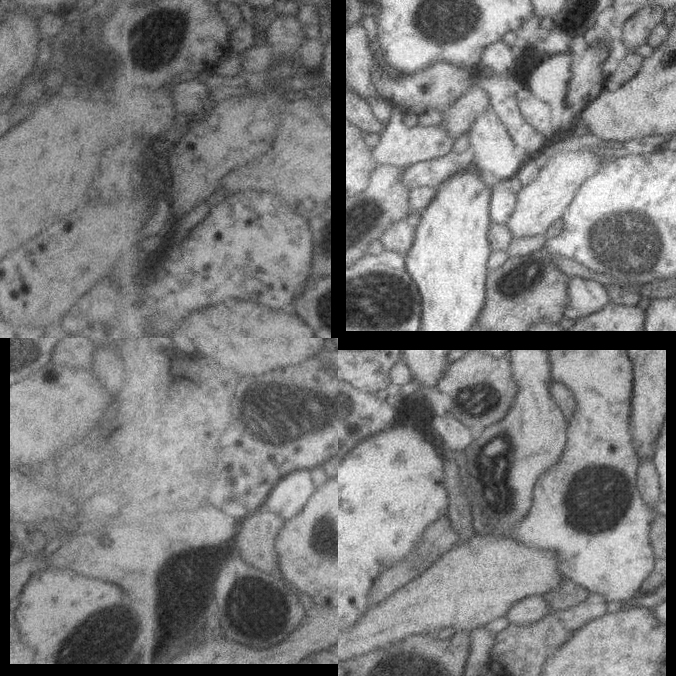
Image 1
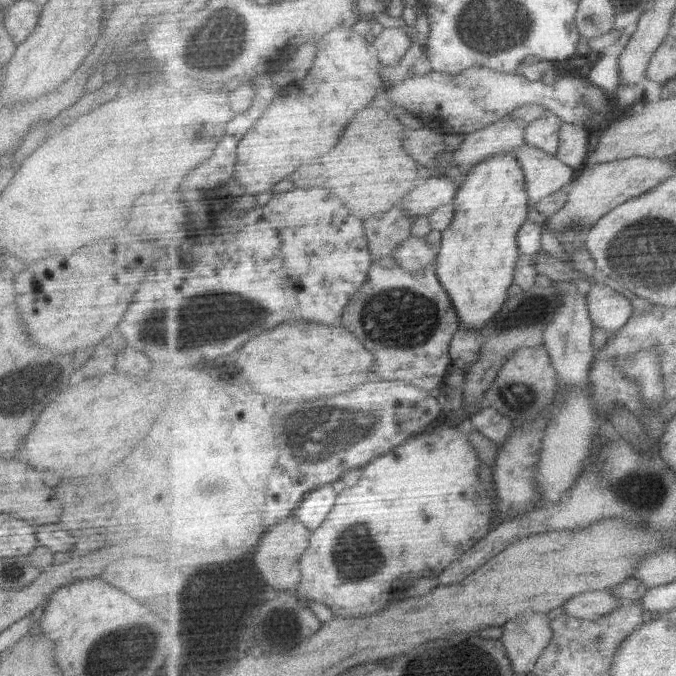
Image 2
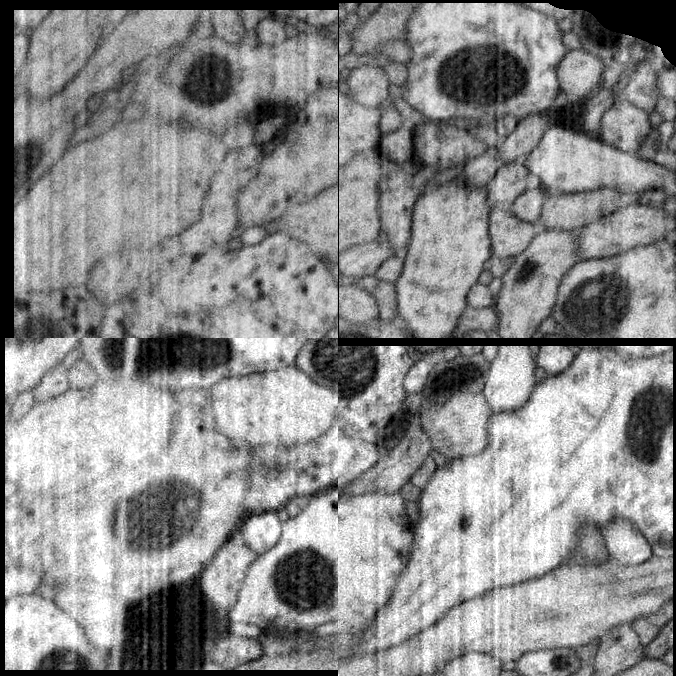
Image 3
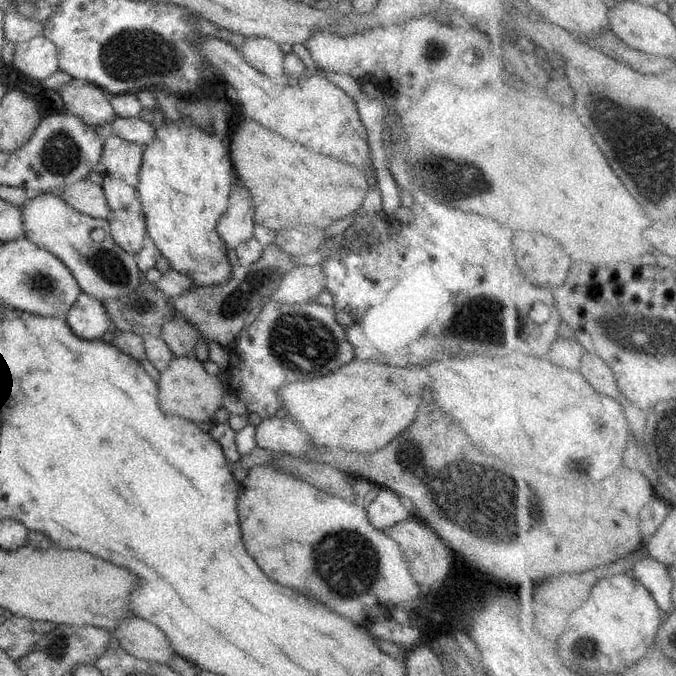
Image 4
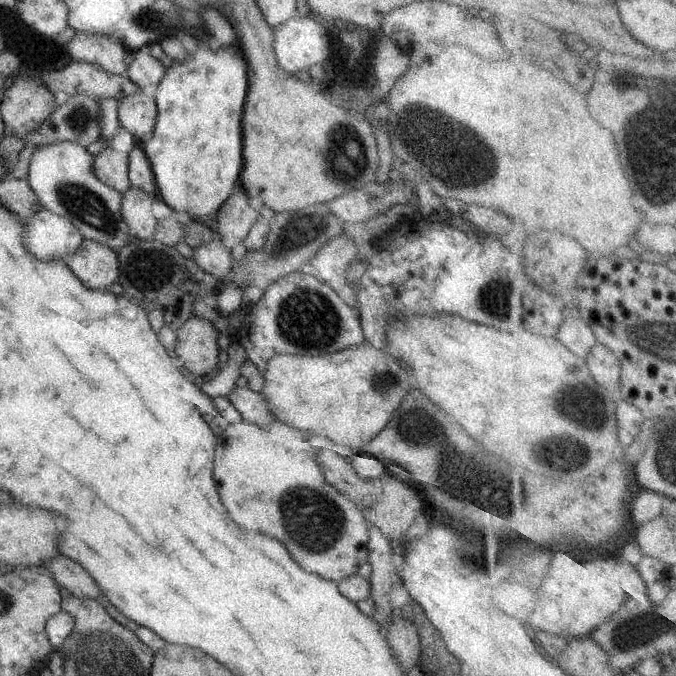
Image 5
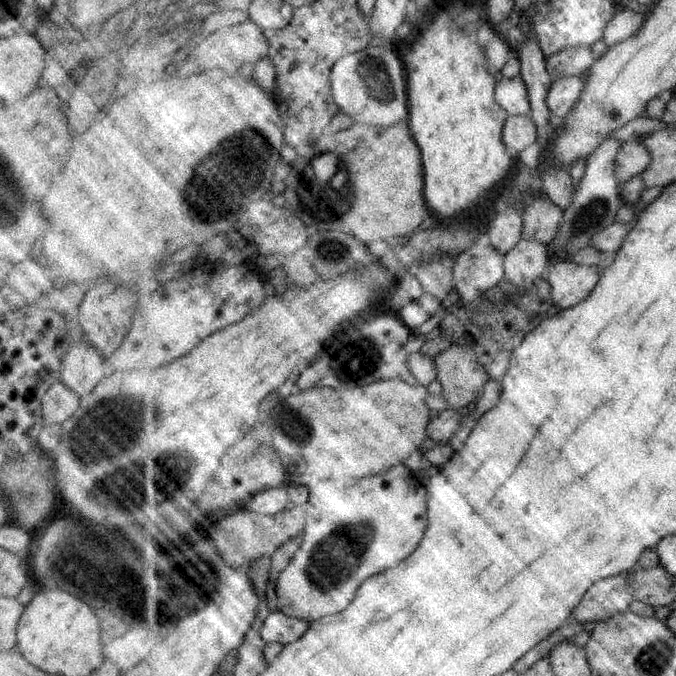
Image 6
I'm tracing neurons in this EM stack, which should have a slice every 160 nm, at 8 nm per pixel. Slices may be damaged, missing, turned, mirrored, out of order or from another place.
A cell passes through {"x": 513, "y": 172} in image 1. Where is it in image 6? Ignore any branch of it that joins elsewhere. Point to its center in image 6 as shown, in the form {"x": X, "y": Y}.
{"x": 527, "y": 261}

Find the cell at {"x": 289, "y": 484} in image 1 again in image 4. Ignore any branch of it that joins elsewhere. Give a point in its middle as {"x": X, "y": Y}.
{"x": 387, "y": 510}

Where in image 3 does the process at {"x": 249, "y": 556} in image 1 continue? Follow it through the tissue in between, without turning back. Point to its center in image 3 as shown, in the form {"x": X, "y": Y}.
{"x": 223, "y": 579}

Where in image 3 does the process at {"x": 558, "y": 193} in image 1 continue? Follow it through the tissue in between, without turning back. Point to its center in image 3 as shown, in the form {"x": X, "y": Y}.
{"x": 636, "y": 226}

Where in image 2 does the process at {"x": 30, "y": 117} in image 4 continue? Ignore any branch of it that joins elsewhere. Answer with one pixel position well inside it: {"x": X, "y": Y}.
{"x": 670, "y": 60}

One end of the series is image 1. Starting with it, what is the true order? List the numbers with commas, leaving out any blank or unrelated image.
1, 2, 3, 4, 5, 6

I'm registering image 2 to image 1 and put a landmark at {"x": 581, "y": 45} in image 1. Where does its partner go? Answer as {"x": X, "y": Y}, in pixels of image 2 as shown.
{"x": 612, "y": 62}

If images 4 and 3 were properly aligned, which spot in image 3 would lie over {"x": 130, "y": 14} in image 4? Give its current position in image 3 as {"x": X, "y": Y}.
{"x": 504, "y": 30}

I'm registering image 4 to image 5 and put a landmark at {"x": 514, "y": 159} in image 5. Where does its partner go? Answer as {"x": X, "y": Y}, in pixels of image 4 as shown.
{"x": 500, "y": 171}

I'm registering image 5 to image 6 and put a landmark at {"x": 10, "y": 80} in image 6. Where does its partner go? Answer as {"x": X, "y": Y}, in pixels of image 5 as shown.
{"x": 649, "y": 41}

